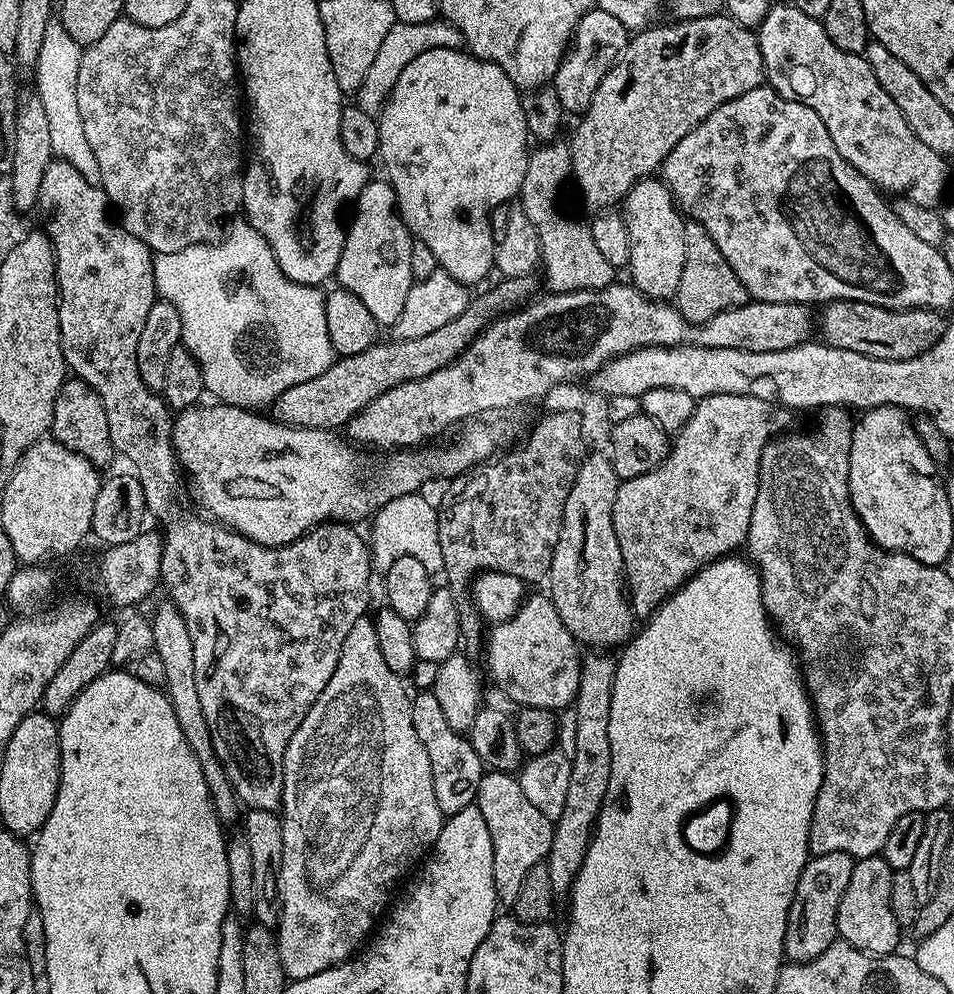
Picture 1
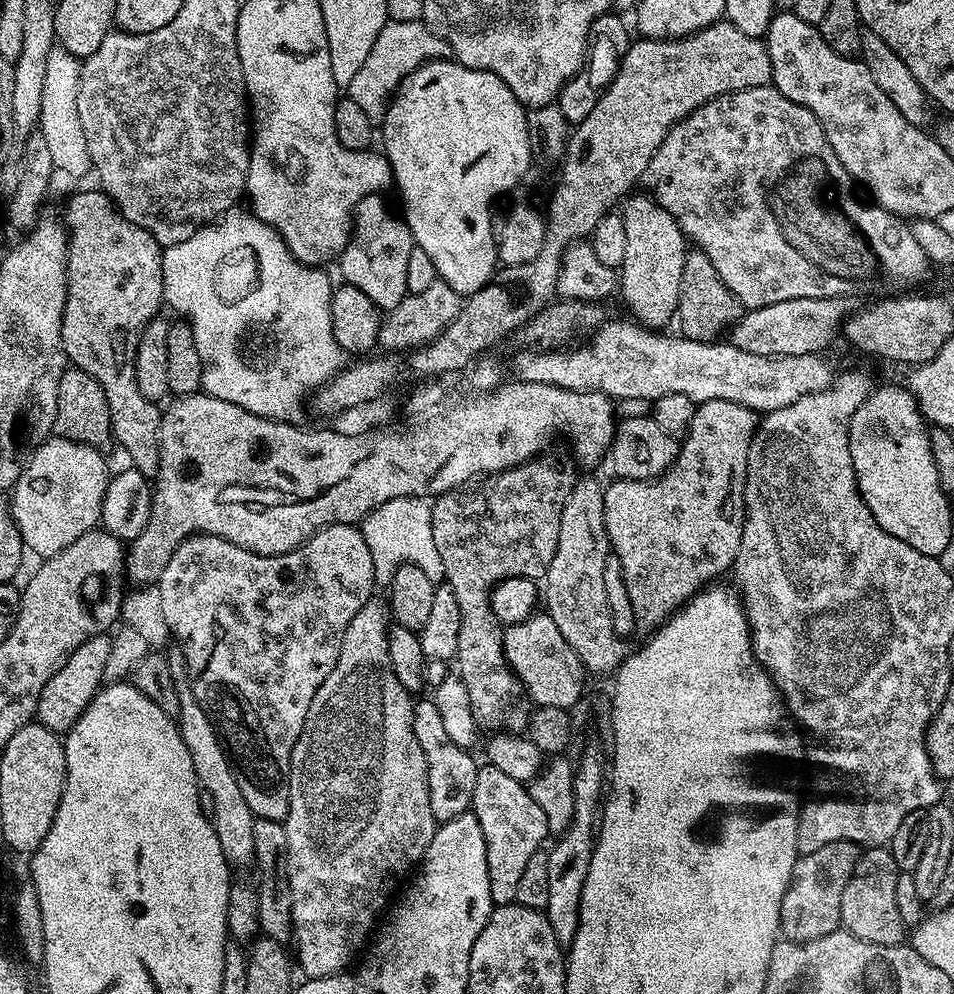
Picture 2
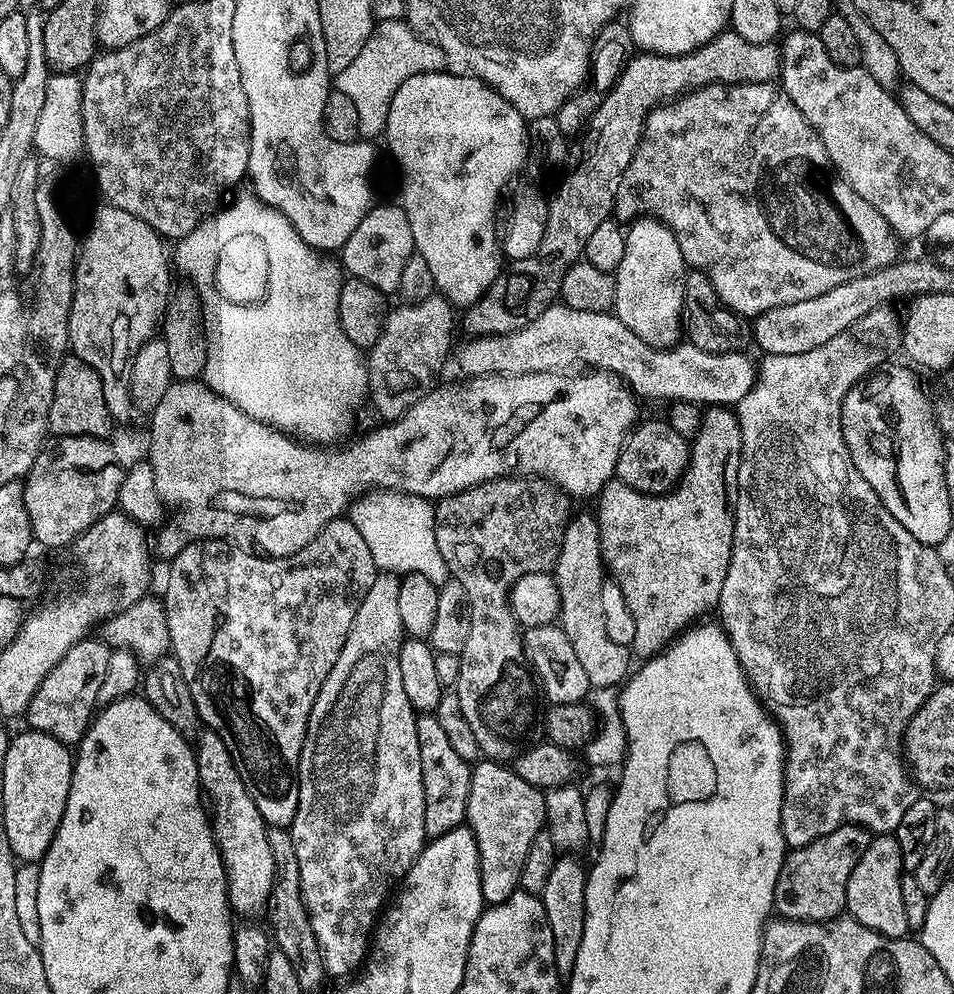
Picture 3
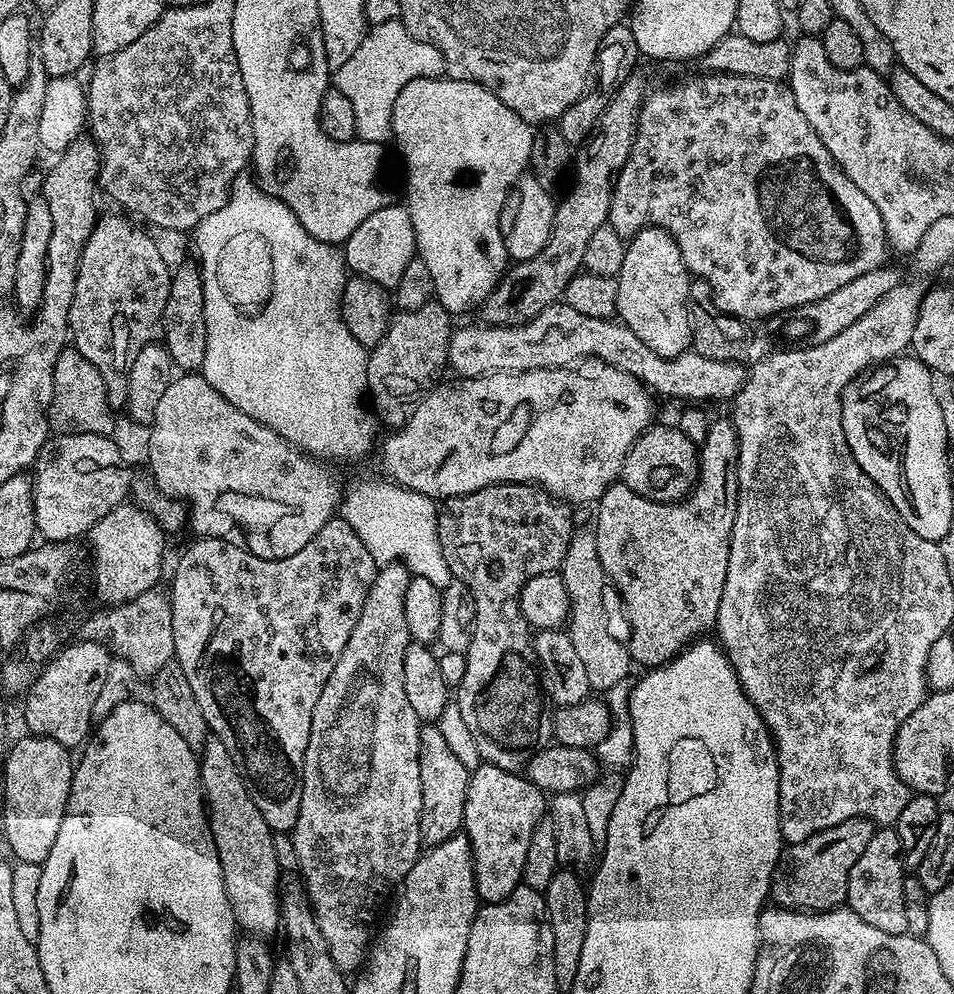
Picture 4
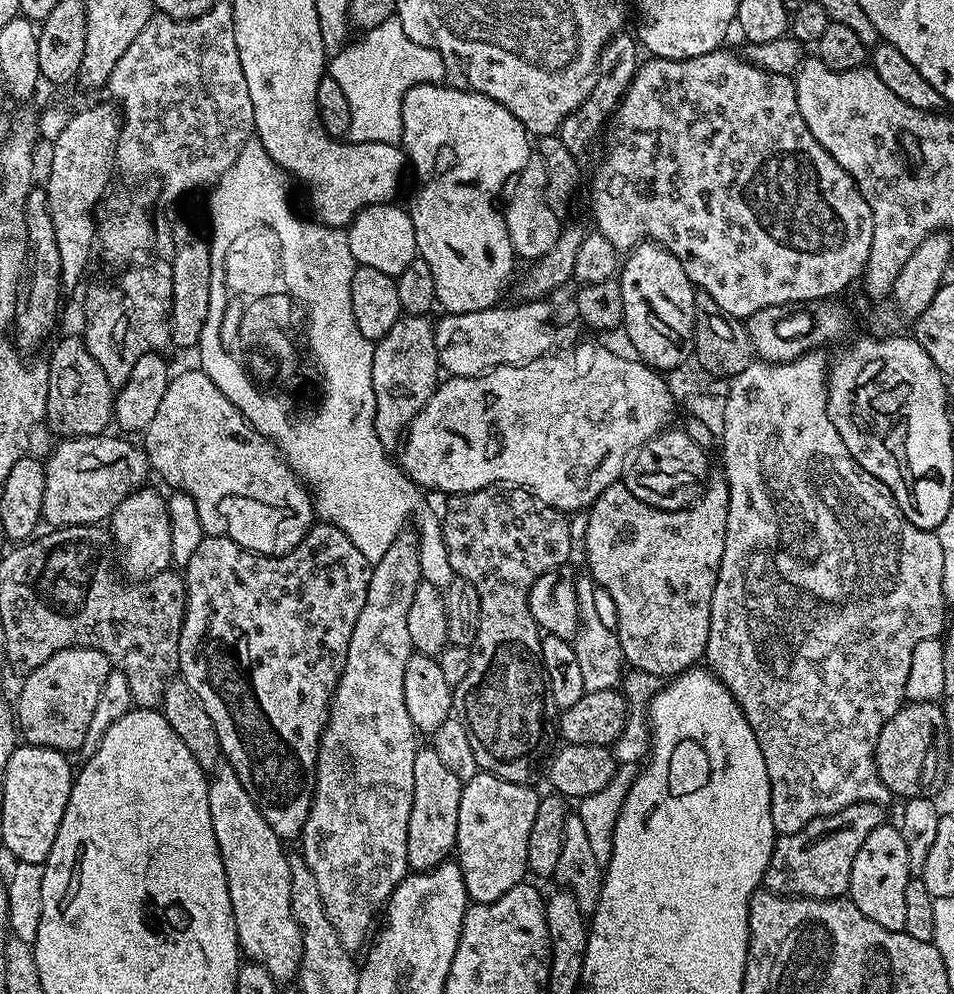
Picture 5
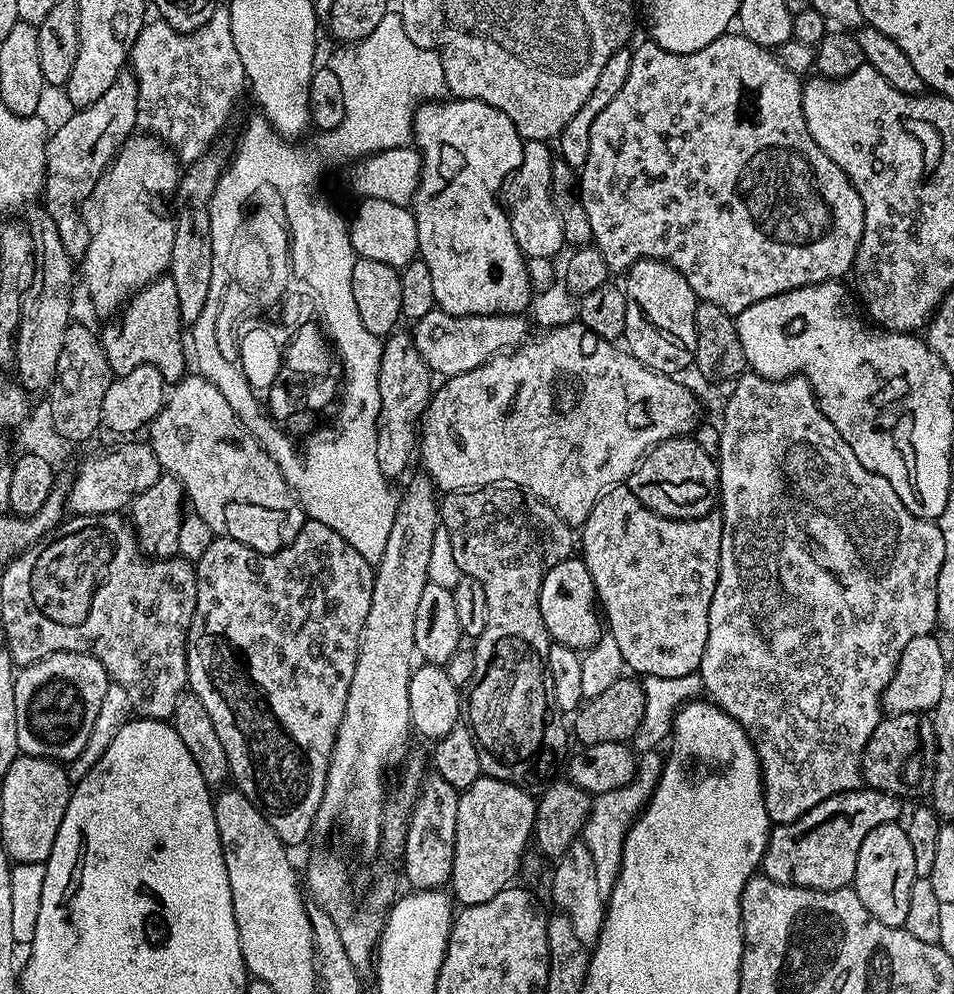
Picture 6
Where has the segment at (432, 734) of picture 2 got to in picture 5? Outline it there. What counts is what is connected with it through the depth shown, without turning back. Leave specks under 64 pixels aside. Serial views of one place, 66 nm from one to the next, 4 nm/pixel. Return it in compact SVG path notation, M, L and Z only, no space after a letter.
M430 746L417 747L414 758L414 806L410 808L406 858L412 872L428 872L453 855L458 834L458 802L464 781L452 773Z

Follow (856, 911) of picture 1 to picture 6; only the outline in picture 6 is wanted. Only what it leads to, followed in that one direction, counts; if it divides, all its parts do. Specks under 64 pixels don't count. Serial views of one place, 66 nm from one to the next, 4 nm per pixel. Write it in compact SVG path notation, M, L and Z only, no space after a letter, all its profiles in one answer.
M900 822L874 826L862 842L862 850L858 850L858 866L851 882L858 898L862 898L862 906L866 906L878 922L903 928L910 906L910 886L914 886L916 877L914 850L910 847L907 827Z

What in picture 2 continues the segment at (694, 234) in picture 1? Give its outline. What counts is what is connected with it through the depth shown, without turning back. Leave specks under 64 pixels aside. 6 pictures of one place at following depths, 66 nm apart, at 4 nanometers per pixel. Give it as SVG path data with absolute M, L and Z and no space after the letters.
M692 250L685 255L684 269L682 270L682 286L678 294L676 316L679 331L688 340L711 344L719 341L720 336L729 331L732 325L737 324L746 309L738 297L722 282L718 270L714 270L714 262L706 258L706 254L699 250Z

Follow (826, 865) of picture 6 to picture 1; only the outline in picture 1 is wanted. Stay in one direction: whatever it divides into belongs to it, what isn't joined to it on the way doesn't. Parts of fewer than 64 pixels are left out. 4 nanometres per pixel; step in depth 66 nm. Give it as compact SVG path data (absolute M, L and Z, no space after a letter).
M827 852L821 856L813 855L809 859L798 878L798 886L794 890L788 915L784 954L789 961L813 960L818 958L818 954L822 954L822 950L836 943L838 902L842 902L842 894L846 894L846 885L850 882L850 874L855 865L853 856L845 852Z

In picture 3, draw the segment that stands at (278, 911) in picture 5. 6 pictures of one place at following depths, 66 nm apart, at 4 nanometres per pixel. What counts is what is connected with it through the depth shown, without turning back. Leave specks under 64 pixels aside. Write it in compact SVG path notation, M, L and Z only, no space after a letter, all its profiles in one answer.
M207 726L201 727L196 734L194 751L198 778L203 795L212 799L212 833L216 836L228 879L228 902L235 911L237 908L244 912L240 914L248 914L259 904L260 907L267 905L274 882L274 860L268 842L269 825L264 823L262 814L258 814L258 806L254 806L254 798L250 798L250 790L246 790L242 782L234 766L234 758L230 758L230 750L226 750L226 742L222 742L216 731Z

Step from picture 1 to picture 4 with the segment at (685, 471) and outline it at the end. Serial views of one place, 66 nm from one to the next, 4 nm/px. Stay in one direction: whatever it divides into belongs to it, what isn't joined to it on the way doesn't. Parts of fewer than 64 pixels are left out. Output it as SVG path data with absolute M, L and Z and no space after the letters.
M713 419L708 428L704 443L699 445L698 455L700 458L700 475L696 477L696 483L691 492L683 500L674 504L663 504L642 498L634 490L630 490L622 482L617 482L600 496L596 508L596 525L594 531L598 542L598 562L602 562L602 570L605 577L616 587L620 600L624 603L624 612L628 615L628 624L632 627L632 633L626 636L628 653L637 665L645 664L645 669L659 668L672 660L680 652L683 652L689 644L701 639L705 634L711 633L716 626L718 618L718 606L722 602L722 586L726 586L726 566L730 558L730 538L734 530L734 514L736 513L736 499L738 498L738 482L736 481L736 467L738 466L738 438L736 427L732 425L731 419Z

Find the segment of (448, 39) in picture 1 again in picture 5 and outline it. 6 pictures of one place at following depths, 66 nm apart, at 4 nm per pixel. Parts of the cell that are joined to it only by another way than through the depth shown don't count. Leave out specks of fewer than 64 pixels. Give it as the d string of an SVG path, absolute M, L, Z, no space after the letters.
M395 18L367 29L361 36L364 36L361 40L353 39L345 44L330 60L330 75L342 86L346 102L350 102L347 139L353 144L394 144L402 134L404 95L419 84L443 81L444 63L434 50L406 38L402 22Z

